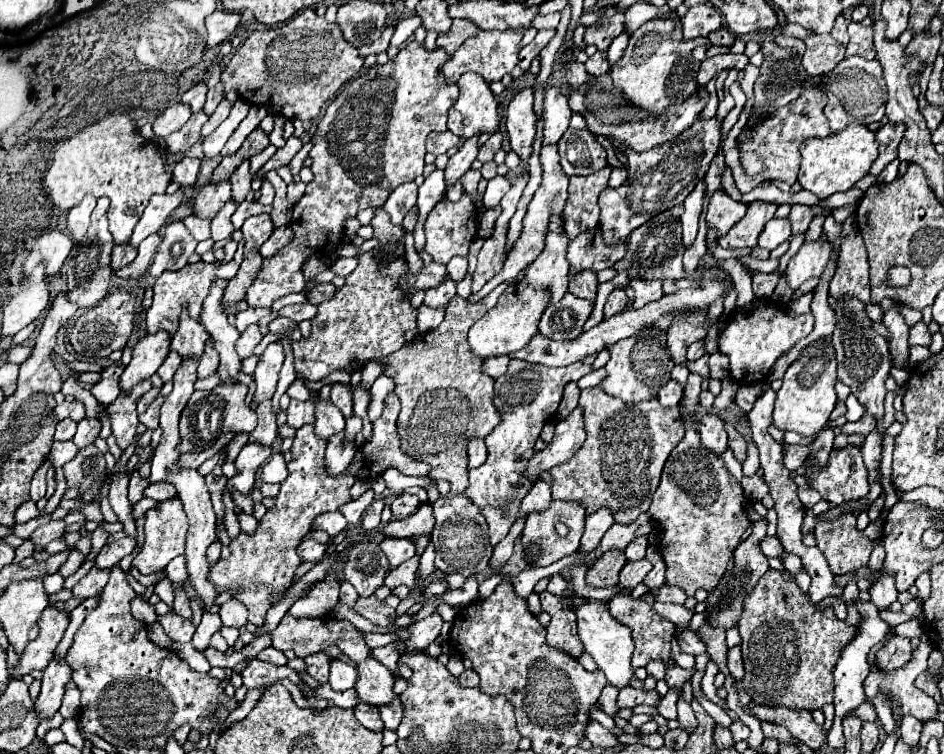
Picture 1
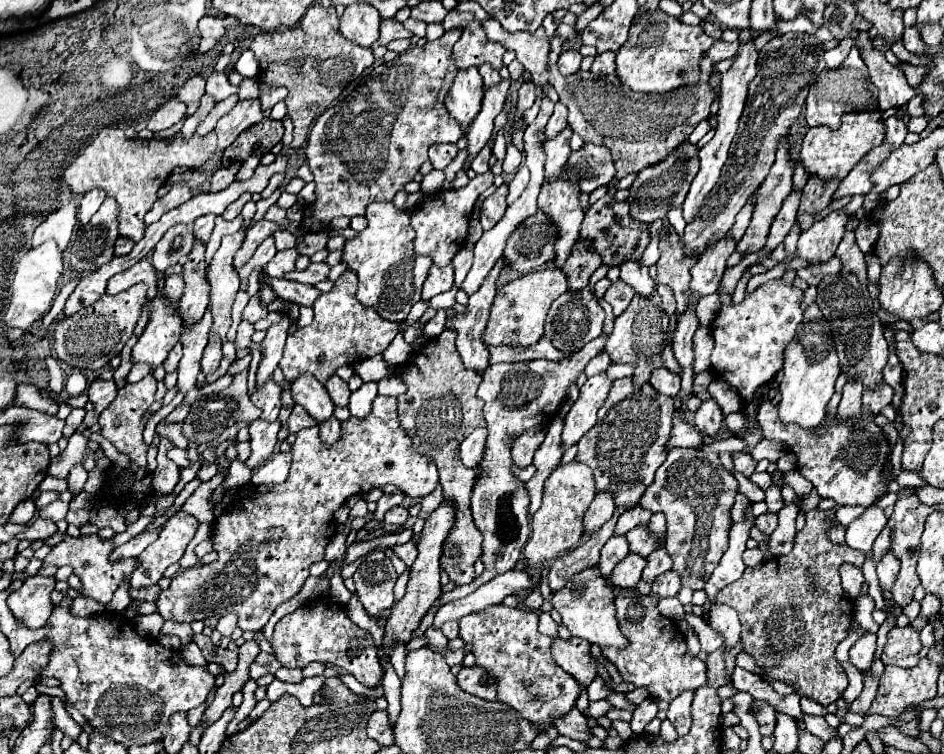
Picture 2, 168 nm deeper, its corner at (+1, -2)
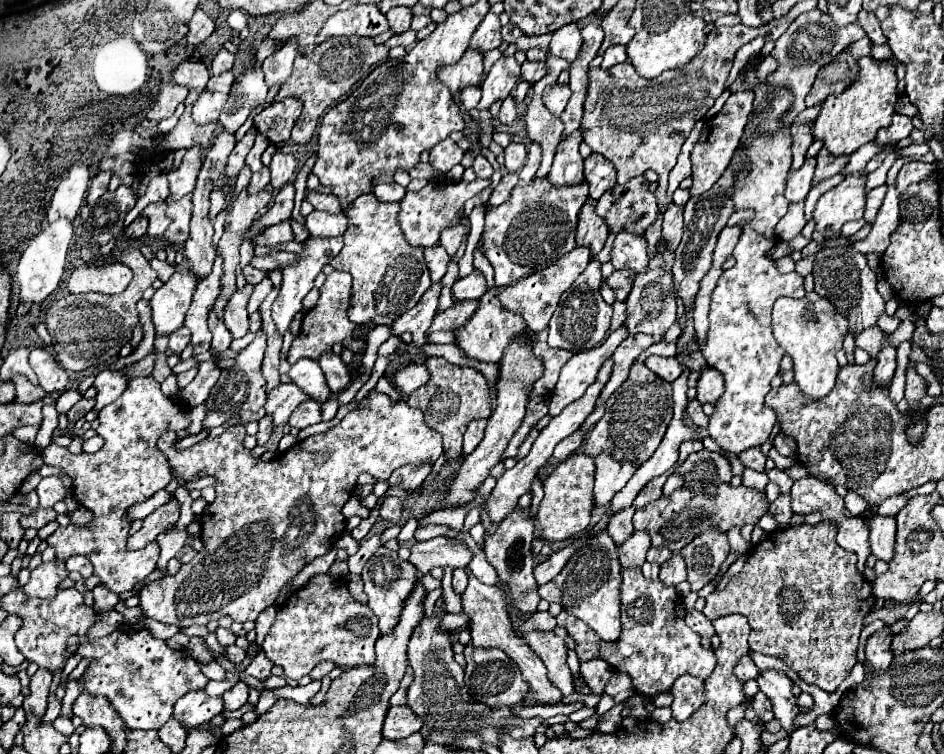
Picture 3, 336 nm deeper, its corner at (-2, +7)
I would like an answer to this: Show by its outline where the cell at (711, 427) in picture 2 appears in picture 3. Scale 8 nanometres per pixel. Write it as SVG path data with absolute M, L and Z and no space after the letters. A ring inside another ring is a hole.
M707 366L697 380L697 400L701 404L713 404L723 394L723 376L719 370Z

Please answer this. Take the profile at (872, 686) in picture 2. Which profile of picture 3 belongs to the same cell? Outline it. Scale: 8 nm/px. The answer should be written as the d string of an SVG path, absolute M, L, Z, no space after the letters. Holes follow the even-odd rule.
M883 628L879 632L875 632L873 636L869 636L867 640L867 662L873 664L873 672L883 672L889 668L891 660L893 660L893 650L891 650L891 640L893 640L893 632L891 628Z

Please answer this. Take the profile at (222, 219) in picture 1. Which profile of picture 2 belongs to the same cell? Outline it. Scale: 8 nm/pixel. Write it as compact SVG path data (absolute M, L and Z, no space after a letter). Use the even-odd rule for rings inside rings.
M244 193L244 195L240 195L234 203L230 203L228 207L226 207L226 211L222 213L222 219L226 219L226 221L232 221L236 215L240 215L240 211L242 211L242 207L244 207L244 203L246 201L250 201L252 199L252 195L250 193Z

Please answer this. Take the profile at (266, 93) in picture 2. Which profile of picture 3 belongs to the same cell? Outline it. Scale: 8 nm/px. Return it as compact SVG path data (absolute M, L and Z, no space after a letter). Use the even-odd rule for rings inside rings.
M289 40L281 46L281 50L277 50L273 56L269 56L263 62L263 72L265 72L267 86L285 84L289 80L295 54L297 54L297 40Z

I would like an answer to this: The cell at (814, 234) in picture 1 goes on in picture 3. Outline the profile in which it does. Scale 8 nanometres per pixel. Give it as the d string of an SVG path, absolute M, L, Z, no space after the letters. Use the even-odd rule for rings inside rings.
M895 114L893 116L893 122L891 126L887 128L881 128L879 134L877 134L875 141L879 144L889 144L889 142L899 142L903 138L907 138L913 130L913 124L911 124L911 118L907 116L901 116L901 114Z

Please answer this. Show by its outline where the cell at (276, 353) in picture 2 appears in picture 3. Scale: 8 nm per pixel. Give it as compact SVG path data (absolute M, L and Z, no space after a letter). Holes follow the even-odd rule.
M309 236L303 242L303 252L297 254L297 260L283 268L283 284L281 284L277 300L273 302L273 320L275 320L275 324L277 324L281 334L289 328L293 316L301 310L301 300L313 288L315 276L321 272L321 268L325 264L329 264L341 252L341 248L343 248L343 240L341 238L315 238L315 236Z

